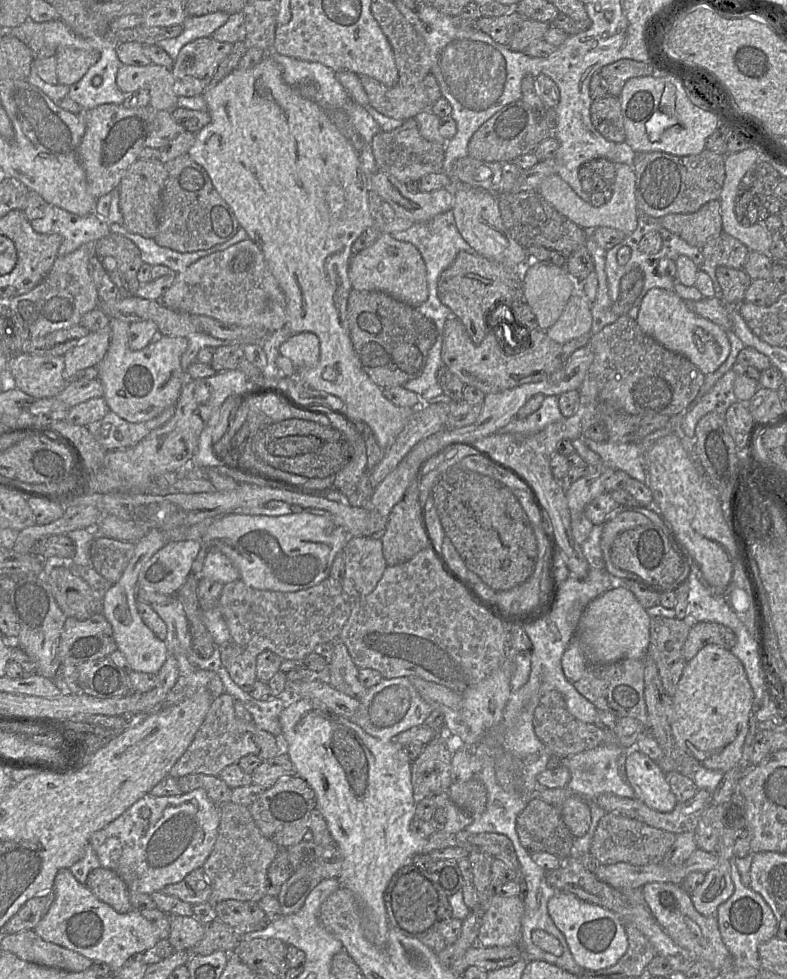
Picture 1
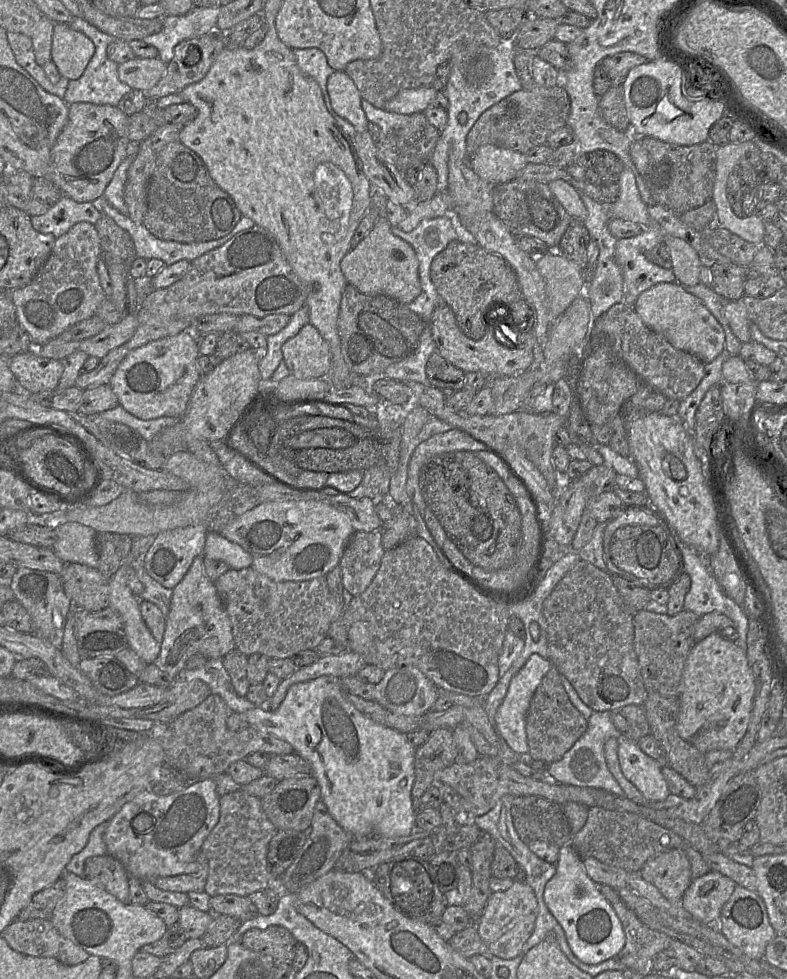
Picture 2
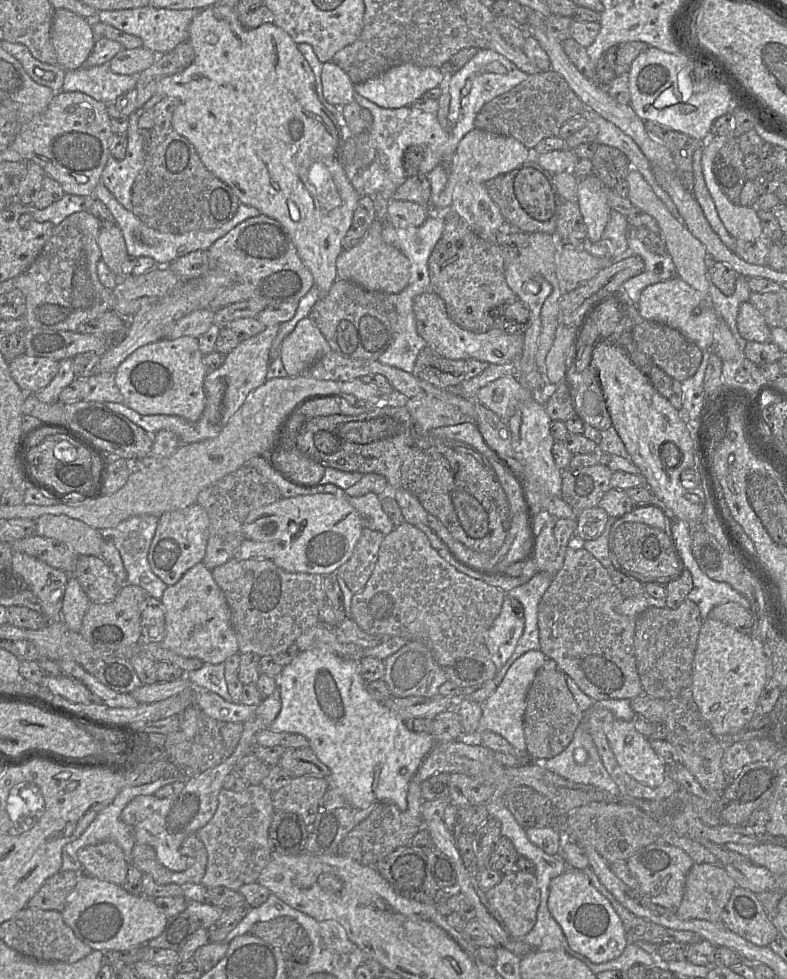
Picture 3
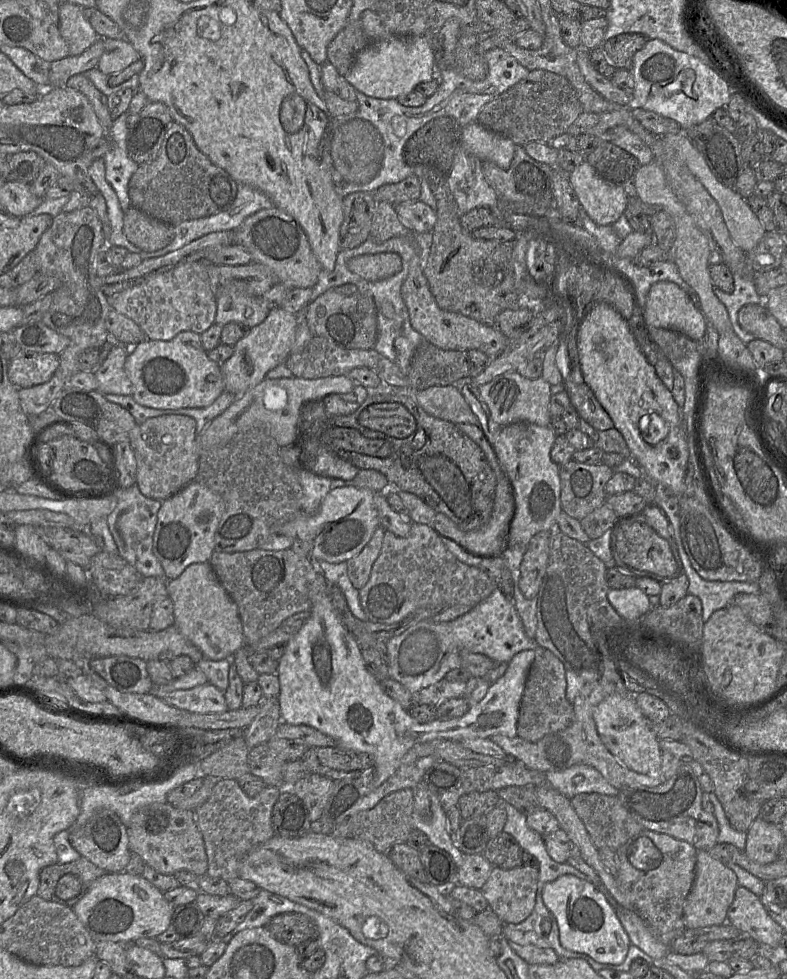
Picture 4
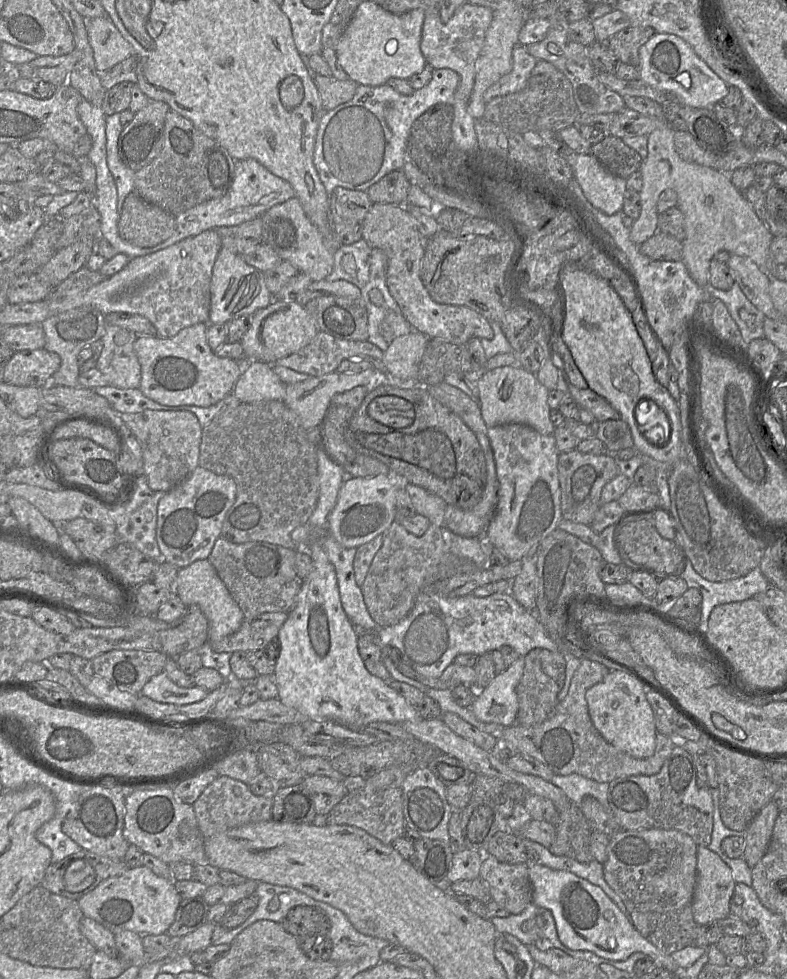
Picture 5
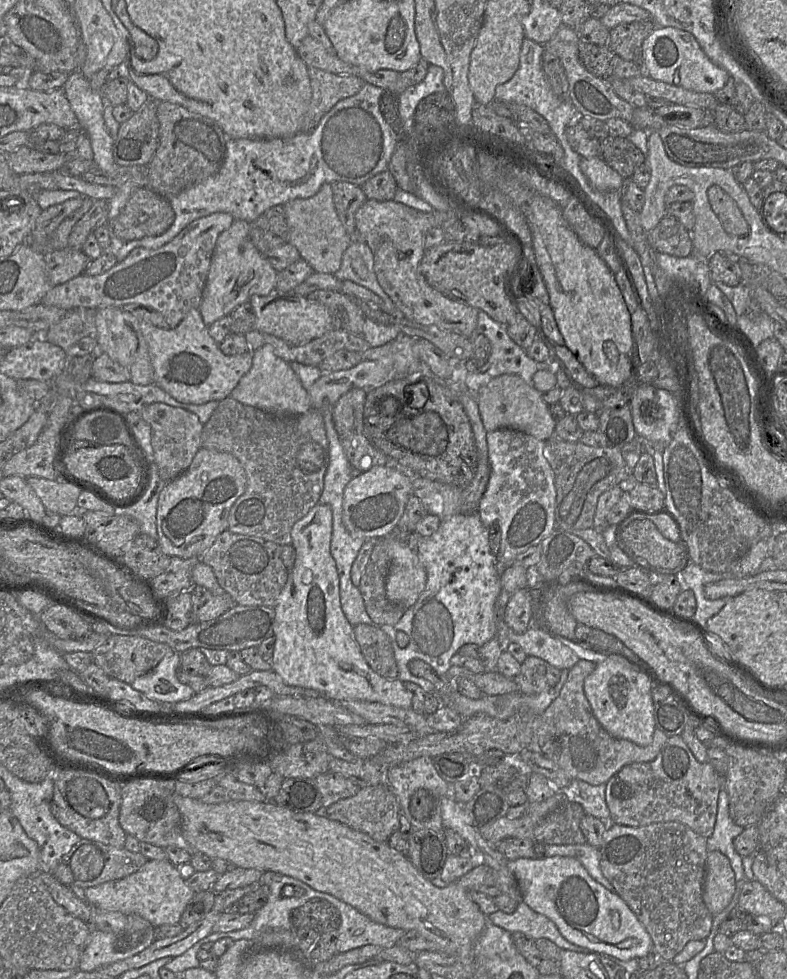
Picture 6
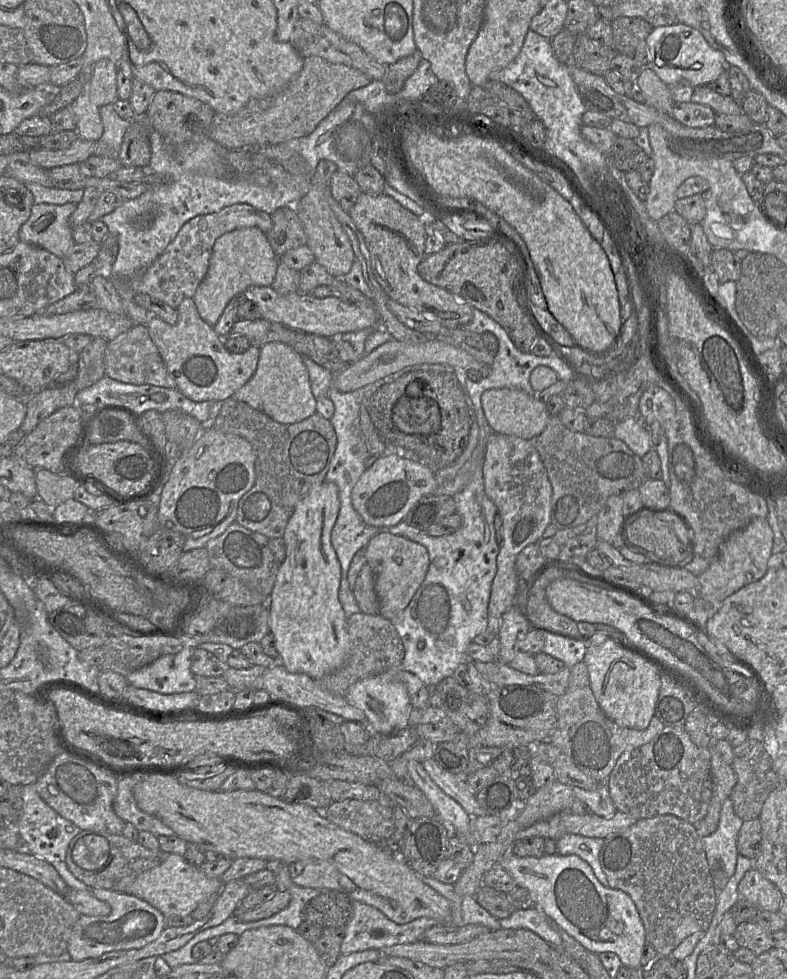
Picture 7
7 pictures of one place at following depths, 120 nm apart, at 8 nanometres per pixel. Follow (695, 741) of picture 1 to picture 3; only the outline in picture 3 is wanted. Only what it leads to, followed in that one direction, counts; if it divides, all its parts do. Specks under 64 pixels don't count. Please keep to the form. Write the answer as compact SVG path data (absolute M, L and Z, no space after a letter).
M711 618L704 619L698 635L696 650L692 664L691 695L701 718L708 724L711 733L719 739L727 739L727 737L743 731L758 713L758 702L766 684L767 656L764 653L763 646L760 641L753 638L751 634L742 633L735 629L733 626L730 626L722 621Z

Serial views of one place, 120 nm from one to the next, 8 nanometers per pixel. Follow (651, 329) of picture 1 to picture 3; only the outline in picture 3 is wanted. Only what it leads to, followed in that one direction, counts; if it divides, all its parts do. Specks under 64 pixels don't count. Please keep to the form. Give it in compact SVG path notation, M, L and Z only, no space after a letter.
M675 277L647 286L641 292L636 307L642 318L676 329L700 350L709 351L711 348L718 315L713 309L709 292L702 294Z

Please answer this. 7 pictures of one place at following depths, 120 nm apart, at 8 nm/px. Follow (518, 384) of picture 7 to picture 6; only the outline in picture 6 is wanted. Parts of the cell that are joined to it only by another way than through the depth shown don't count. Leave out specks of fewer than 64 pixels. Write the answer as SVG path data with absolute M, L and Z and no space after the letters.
M483 310L478 311L478 321L475 334L483 334L487 337L491 345L490 356L488 358L489 369L485 373L469 372L466 376L465 383L469 389L469 393L476 399L478 403L479 389L488 383L492 378L503 374L514 374L520 376L528 385L534 386L533 376L538 370L550 370L557 379L557 387L565 390L569 387L568 381L562 371L552 362L537 362L531 359L526 351L518 346L508 335L507 326L493 320Z

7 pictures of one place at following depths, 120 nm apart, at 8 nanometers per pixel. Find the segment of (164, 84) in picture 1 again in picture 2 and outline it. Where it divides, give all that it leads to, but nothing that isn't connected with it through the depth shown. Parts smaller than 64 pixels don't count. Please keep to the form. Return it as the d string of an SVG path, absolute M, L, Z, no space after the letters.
M135 57L118 65L118 78L132 89L148 91L164 76L167 64L160 58Z

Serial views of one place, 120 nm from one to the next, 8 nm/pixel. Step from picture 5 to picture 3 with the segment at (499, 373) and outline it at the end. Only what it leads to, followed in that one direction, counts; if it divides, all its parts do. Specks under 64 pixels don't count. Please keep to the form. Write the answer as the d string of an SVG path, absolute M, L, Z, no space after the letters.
M502 377L481 388L475 401L500 418L507 419L518 404L532 396L515 377Z

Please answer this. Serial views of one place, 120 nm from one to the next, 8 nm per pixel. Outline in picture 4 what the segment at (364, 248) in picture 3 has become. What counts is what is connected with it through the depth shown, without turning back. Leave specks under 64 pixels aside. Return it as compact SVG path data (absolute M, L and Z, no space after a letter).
M385 252L353 257L348 261L347 267L365 280L378 281L398 273L402 268L402 262L397 253Z

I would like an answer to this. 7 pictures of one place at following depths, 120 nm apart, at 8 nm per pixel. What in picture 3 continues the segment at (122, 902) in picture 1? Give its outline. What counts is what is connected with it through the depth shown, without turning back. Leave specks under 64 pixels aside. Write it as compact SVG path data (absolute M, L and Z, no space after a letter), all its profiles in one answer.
M106 841L85 846L79 849L78 859L85 875L123 887L128 862L115 843Z

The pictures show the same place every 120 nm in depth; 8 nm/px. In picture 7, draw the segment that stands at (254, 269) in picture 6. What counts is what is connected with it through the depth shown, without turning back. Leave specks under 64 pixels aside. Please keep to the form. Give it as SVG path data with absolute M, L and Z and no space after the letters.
M257 227L235 229L218 237L207 273L192 298L200 317L213 327L232 298L243 294L250 286L271 286L278 259L266 234Z

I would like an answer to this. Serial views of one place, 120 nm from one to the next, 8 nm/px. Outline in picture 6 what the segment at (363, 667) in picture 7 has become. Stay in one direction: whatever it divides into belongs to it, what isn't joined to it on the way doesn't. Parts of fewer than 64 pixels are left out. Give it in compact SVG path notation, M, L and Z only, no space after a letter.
M375 624L353 626L354 637L369 667L378 675L395 679L398 666L388 635Z

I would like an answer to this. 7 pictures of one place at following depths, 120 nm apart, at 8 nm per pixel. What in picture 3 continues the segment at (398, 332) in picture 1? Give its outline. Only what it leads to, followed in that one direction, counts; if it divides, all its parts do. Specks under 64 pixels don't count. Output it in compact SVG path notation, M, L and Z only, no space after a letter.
M337 279L329 292L316 302L308 318L321 331L332 351L342 357L378 360L393 342L393 326L397 321L397 314L388 294L367 291L350 281Z

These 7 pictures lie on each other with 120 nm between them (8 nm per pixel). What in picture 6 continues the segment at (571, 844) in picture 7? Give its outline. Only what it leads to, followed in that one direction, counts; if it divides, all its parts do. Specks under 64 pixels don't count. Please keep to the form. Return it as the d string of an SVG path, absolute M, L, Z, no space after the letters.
M545 844L544 856L565 856L577 859L587 870L589 875L604 888L611 892L616 892L611 883L604 877L600 869L600 849L584 844L554 845Z

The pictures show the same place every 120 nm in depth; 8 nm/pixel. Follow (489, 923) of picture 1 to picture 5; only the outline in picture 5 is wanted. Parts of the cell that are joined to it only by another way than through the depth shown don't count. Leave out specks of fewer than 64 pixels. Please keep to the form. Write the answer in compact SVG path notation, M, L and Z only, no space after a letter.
M484 853L480 876L489 884L492 901L512 915L520 914L532 903L528 868L526 863L507 864Z

